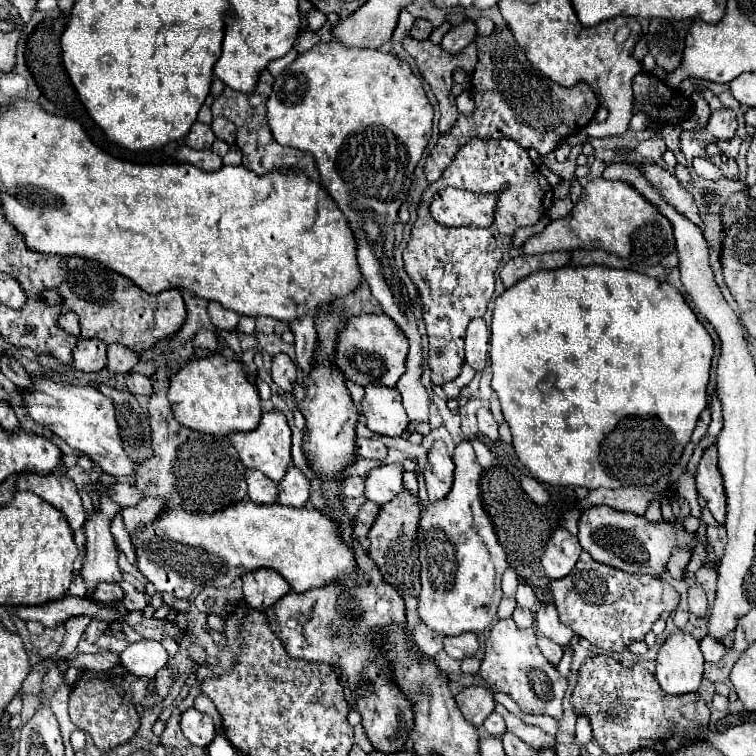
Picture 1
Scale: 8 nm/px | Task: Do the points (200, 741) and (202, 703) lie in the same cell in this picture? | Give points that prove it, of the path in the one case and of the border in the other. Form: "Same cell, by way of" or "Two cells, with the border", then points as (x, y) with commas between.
Two cells, with the border (193, 706), (197, 711), (210, 715), (214, 719), (216, 728), (218, 730)

